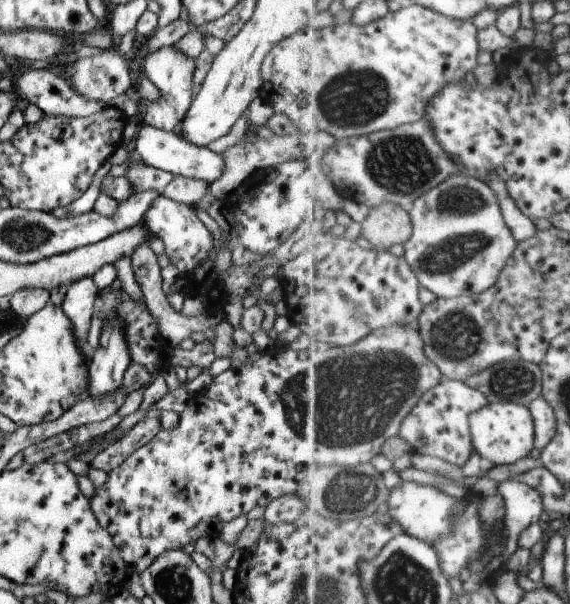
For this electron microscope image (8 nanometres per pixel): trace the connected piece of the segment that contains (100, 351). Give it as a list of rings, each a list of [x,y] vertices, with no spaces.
[[[104,323],[99,346],[88,366],[88,393],[90,397],[104,397],[123,385],[124,374],[131,364],[124,323]]]

